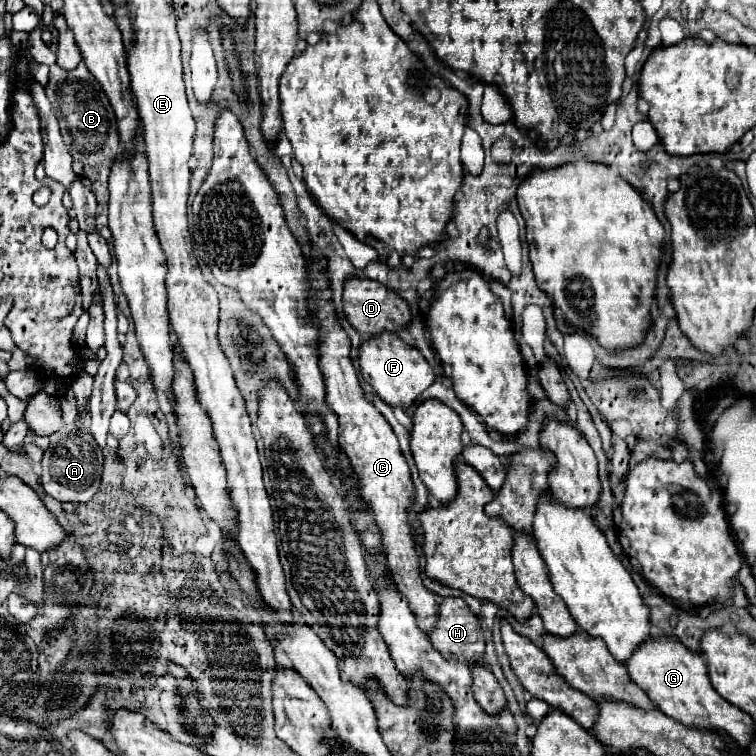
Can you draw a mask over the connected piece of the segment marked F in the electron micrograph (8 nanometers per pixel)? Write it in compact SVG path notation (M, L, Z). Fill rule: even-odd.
M382 333L380 337L372 337L370 341L366 341L360 347L358 363L366 383L370 383L376 395L390 407L408 409L416 401L416 397L434 383L434 371L424 355L392 333Z

